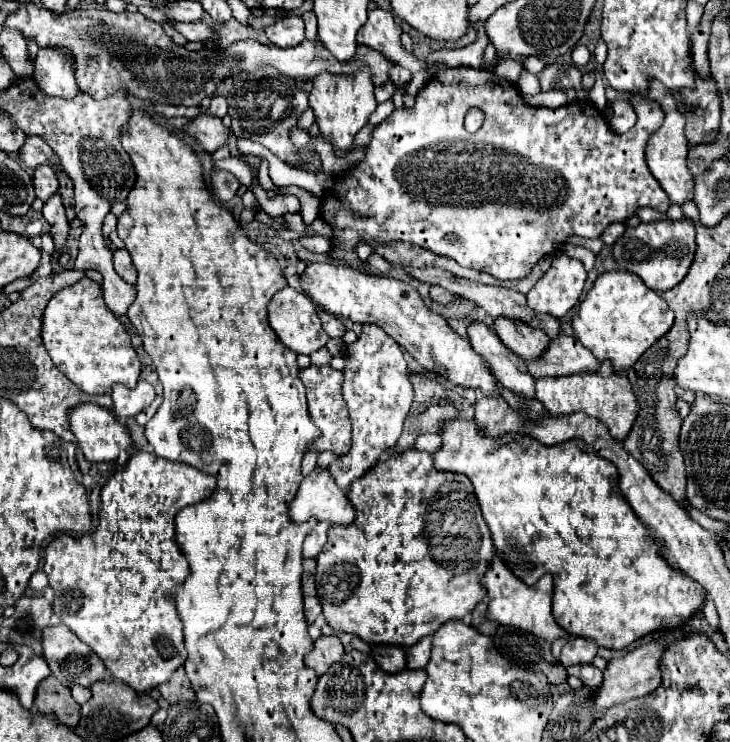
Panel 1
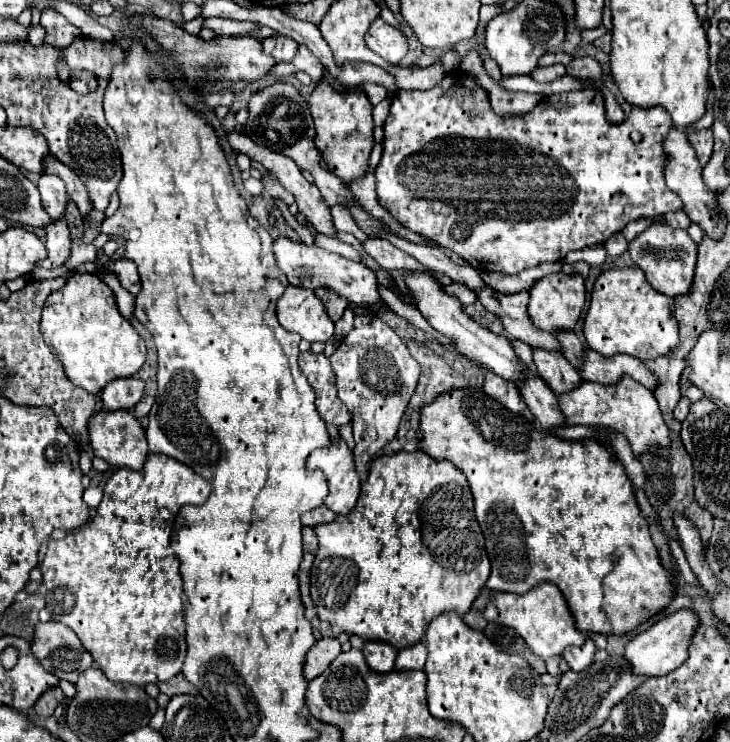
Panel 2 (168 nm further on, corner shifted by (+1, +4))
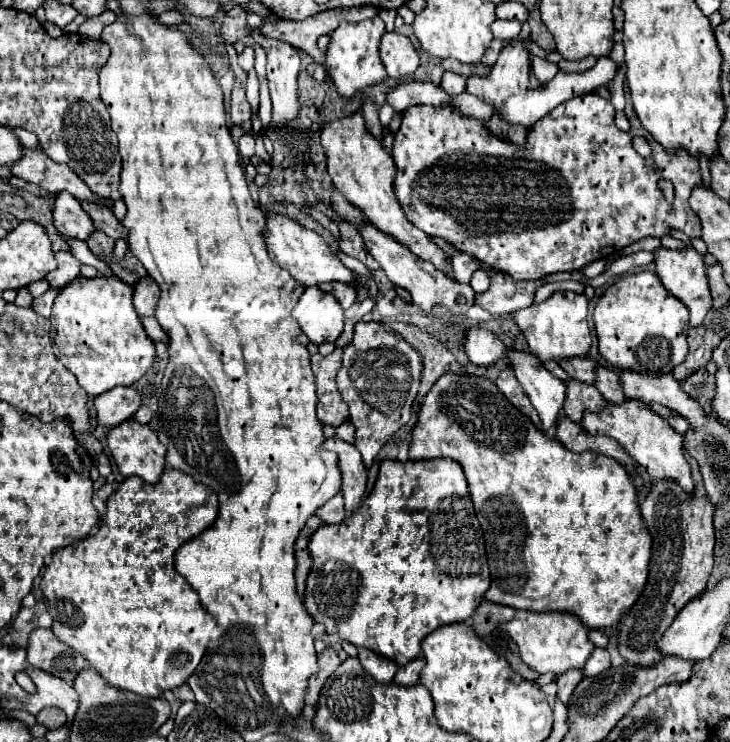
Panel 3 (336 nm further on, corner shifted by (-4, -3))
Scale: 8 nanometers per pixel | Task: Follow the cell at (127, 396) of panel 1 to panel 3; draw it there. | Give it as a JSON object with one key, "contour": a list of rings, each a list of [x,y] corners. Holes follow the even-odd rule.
{"contour":[[[115,387],[103,395],[97,395],[93,405],[97,411],[97,423],[111,429],[135,415],[141,407],[141,395],[133,387]]]}

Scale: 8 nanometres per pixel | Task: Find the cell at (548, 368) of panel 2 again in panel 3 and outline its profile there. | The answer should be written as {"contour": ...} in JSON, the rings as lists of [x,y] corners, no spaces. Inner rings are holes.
{"contour":[[[571,379],[567,383],[567,399],[565,399],[563,411],[569,419],[573,419],[575,423],[581,423],[585,411],[597,413],[597,411],[607,407],[607,401],[605,399],[601,401],[601,397],[603,395],[599,395],[599,391],[593,385]]]}

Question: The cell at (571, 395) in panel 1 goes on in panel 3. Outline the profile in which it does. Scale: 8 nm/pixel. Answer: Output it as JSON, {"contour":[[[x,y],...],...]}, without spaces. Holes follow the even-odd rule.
{"contour":[[[631,399],[623,405],[607,405],[599,413],[587,411],[583,417],[583,429],[589,435],[607,435],[613,437],[615,441],[623,443],[631,457],[645,467],[649,473],[651,481],[675,481],[681,485],[685,493],[693,493],[693,479],[691,479],[691,469],[689,463],[683,455],[683,435],[679,435],[663,417],[653,413],[643,401]]]}

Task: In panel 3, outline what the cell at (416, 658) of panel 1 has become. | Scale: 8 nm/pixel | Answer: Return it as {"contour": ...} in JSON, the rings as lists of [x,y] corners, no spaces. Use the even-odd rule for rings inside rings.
{"contour":[[[417,657],[417,659],[413,659],[411,663],[399,667],[399,671],[395,673],[393,683],[395,683],[395,685],[403,685],[403,687],[417,685],[417,683],[419,683],[419,673],[421,673],[421,669],[423,669],[423,657]]]}

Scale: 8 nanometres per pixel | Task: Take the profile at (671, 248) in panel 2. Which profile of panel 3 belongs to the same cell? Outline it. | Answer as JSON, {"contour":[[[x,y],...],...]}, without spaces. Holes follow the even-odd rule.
{"contour":[[[687,247],[685,251],[669,251],[669,249],[659,249],[655,253],[655,271],[659,275],[659,279],[663,281],[663,285],[677,297],[681,299],[691,313],[691,327],[699,327],[705,319],[705,315],[711,309],[711,291],[709,291],[709,283],[707,283],[707,273],[705,273],[705,263],[701,259],[701,255],[693,249]]]}

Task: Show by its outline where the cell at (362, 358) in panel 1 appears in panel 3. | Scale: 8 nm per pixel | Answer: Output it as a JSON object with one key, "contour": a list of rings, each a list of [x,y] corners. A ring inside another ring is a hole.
{"contour":[[[379,321],[357,323],[353,341],[343,351],[343,365],[337,373],[337,389],[349,405],[349,421],[355,427],[355,447],[371,467],[387,437],[401,429],[409,417],[421,385],[423,361],[419,353],[395,331],[387,331]]]}

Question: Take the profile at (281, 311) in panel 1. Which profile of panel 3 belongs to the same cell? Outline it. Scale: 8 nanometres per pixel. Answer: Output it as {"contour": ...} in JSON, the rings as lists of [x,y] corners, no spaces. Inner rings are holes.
{"contour":[[[307,287],[297,307],[293,309],[295,321],[315,345],[335,343],[343,331],[343,313],[345,311],[339,301],[319,287]]]}

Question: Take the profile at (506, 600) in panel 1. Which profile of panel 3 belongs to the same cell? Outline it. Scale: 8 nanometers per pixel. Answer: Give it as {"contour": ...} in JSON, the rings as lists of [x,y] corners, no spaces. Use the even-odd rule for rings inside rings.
{"contour":[[[517,611],[515,619],[501,625],[503,631],[511,635],[511,639],[519,647],[519,655],[525,665],[529,665],[535,673],[553,673],[563,675],[569,669],[583,669],[587,657],[595,649],[589,641],[589,629],[571,613],[531,613]]]}

